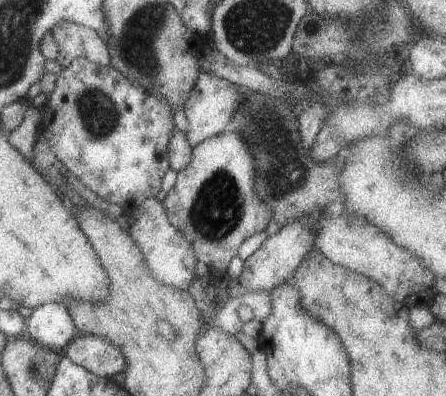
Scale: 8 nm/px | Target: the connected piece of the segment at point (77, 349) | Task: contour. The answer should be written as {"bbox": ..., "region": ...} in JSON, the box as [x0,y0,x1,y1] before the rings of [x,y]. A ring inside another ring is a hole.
{"bbox":[60,334,126,378],"region":[[[88,334],[76,337],[60,353],[96,377],[110,378],[126,369],[126,359],[122,357],[122,353],[102,337]]]}

